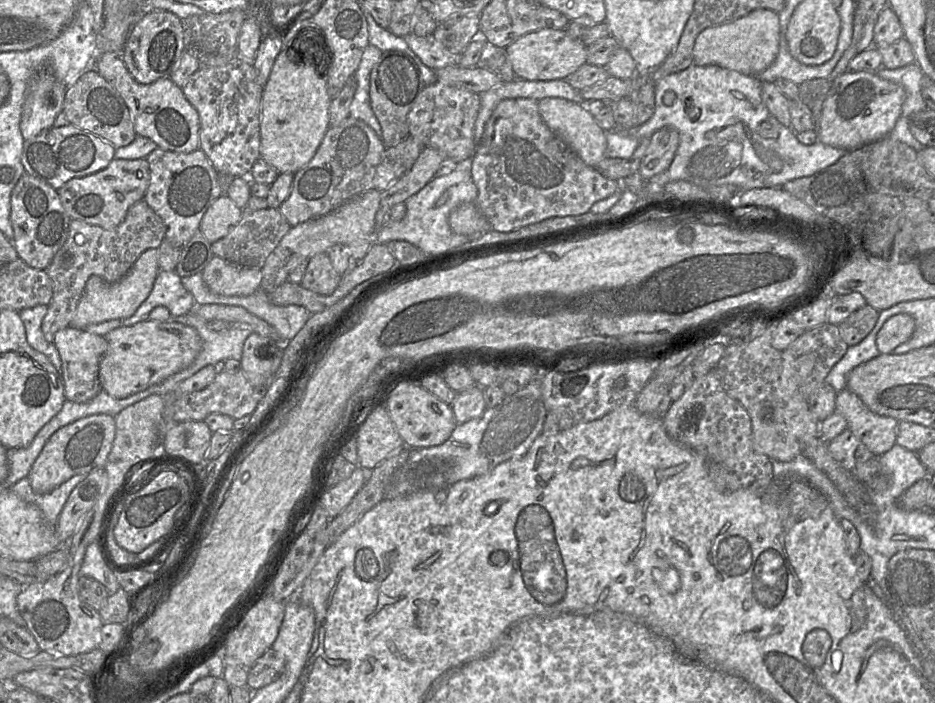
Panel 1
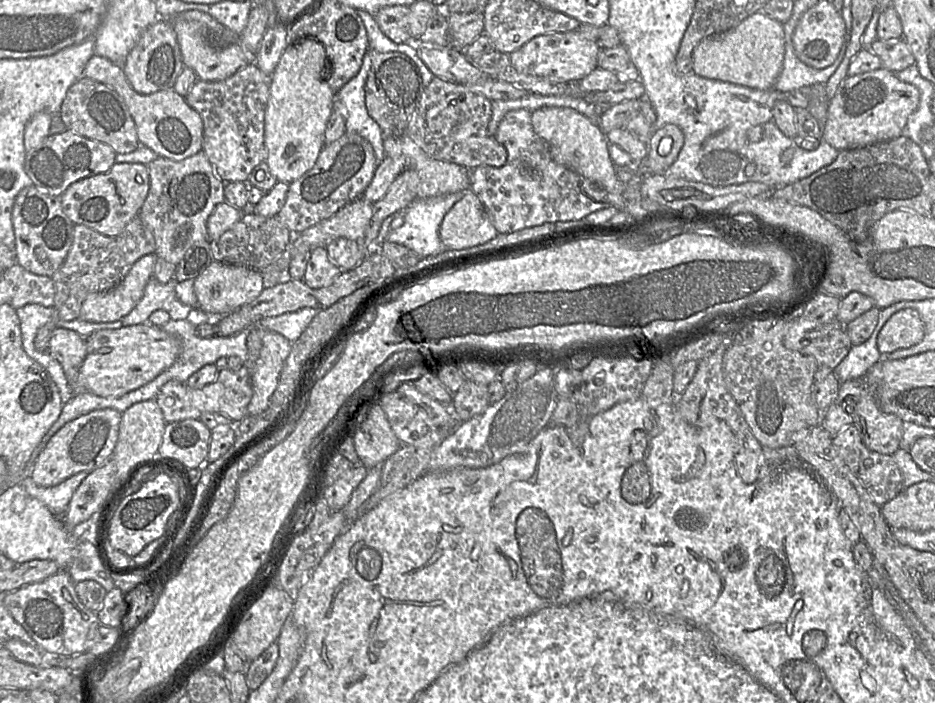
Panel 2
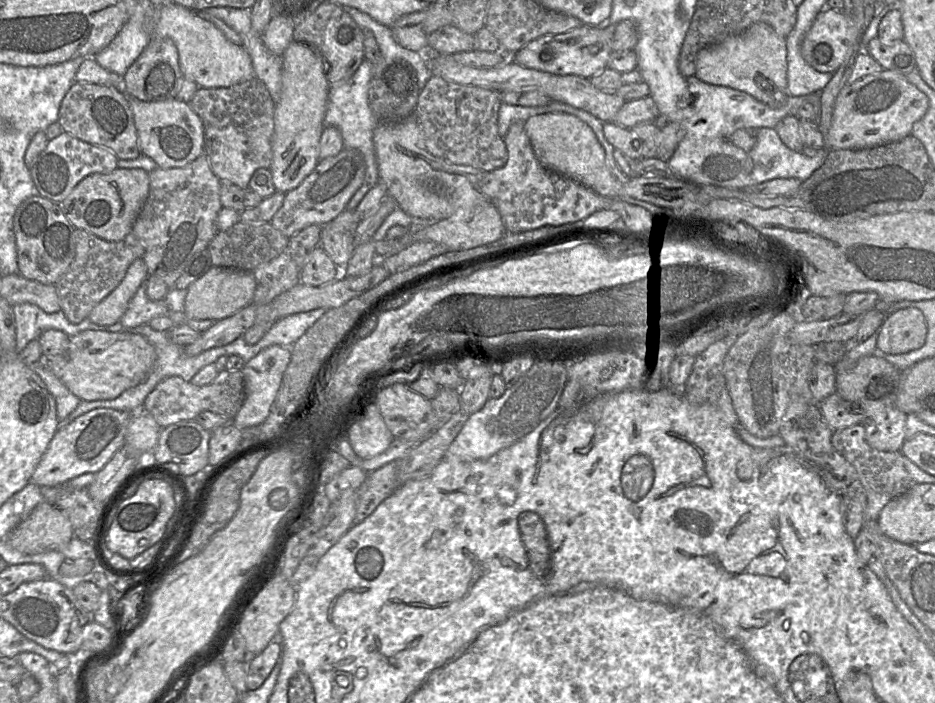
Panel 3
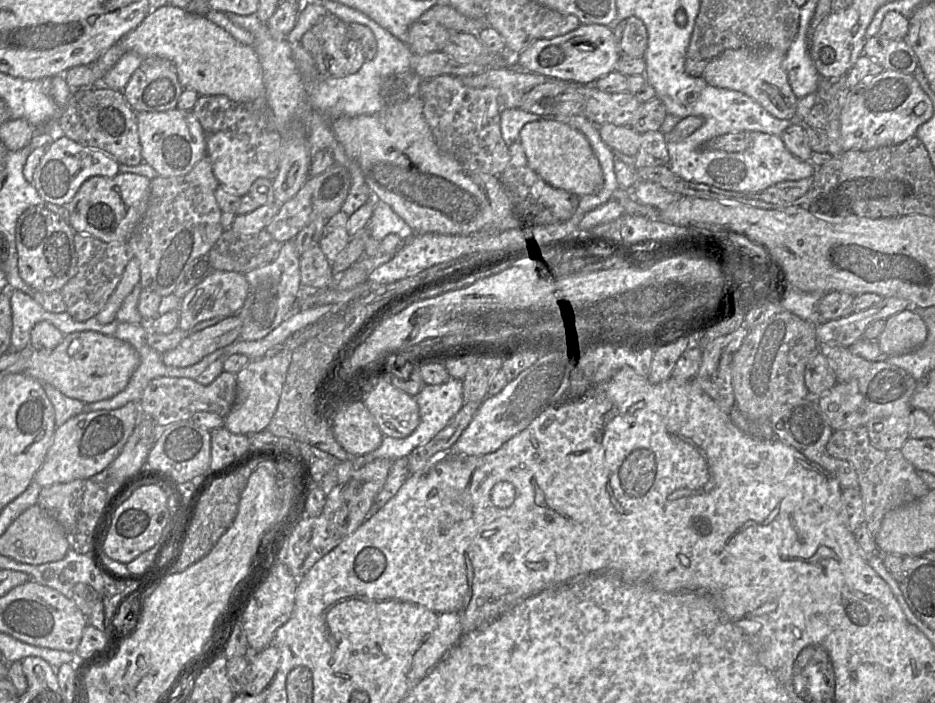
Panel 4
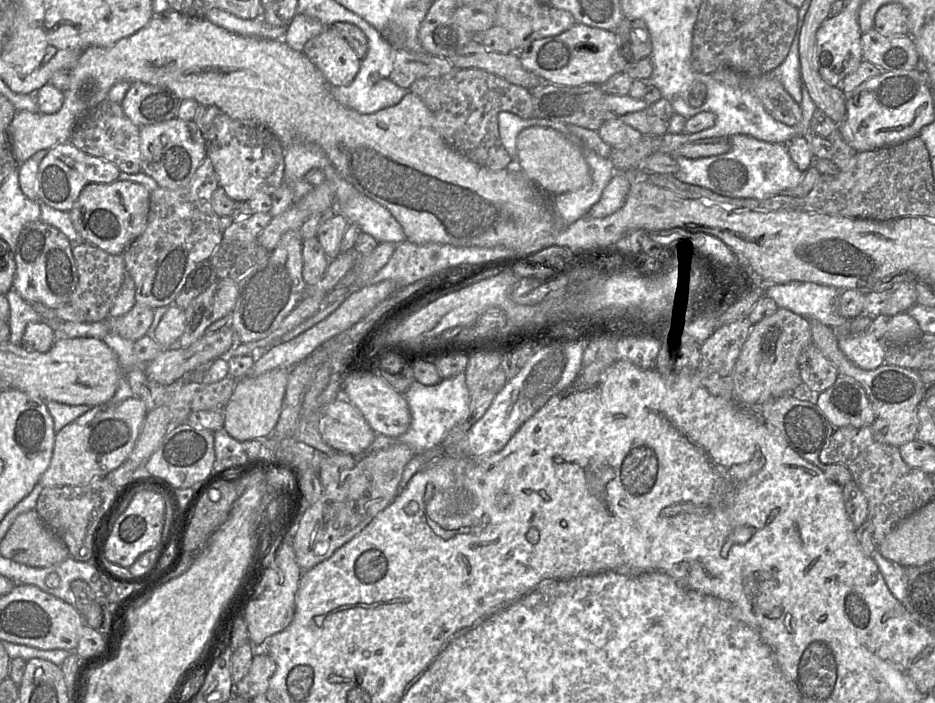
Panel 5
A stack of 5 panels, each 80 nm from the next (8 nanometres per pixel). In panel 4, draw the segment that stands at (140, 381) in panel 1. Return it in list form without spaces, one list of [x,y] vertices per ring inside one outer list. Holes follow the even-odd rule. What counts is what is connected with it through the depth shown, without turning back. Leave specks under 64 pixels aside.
[[[88,330],[64,335],[62,342],[50,352],[33,350],[29,361],[25,364],[24,373],[42,384],[53,386],[69,398],[89,404],[110,399],[124,390],[138,364],[139,356],[131,344],[114,336]]]

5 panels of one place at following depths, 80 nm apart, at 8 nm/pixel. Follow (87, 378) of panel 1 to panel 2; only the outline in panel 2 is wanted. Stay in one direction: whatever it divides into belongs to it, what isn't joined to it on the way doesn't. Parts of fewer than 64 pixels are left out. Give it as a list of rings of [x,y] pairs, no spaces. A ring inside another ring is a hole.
[[[56,328],[52,332],[49,340],[48,353],[61,364],[74,395],[86,392],[83,387],[79,386],[78,380],[79,368],[86,356],[86,338],[73,330]]]

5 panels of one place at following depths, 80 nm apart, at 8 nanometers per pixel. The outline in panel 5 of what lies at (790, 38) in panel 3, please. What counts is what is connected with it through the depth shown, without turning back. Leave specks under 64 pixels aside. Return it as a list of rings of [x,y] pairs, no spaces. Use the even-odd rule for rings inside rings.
[[[795,34],[785,60],[770,74],[777,79],[790,96],[800,105],[802,101],[802,79],[799,60],[800,36]]]

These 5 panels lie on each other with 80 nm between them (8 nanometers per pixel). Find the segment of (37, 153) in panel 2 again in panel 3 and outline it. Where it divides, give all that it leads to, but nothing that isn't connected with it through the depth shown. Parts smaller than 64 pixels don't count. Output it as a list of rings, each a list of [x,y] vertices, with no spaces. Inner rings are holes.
[[[62,132],[48,141],[45,149],[29,167],[29,172],[39,195],[55,203],[60,203],[82,179],[94,173],[110,173],[117,168],[117,162],[116,155],[108,149]]]

